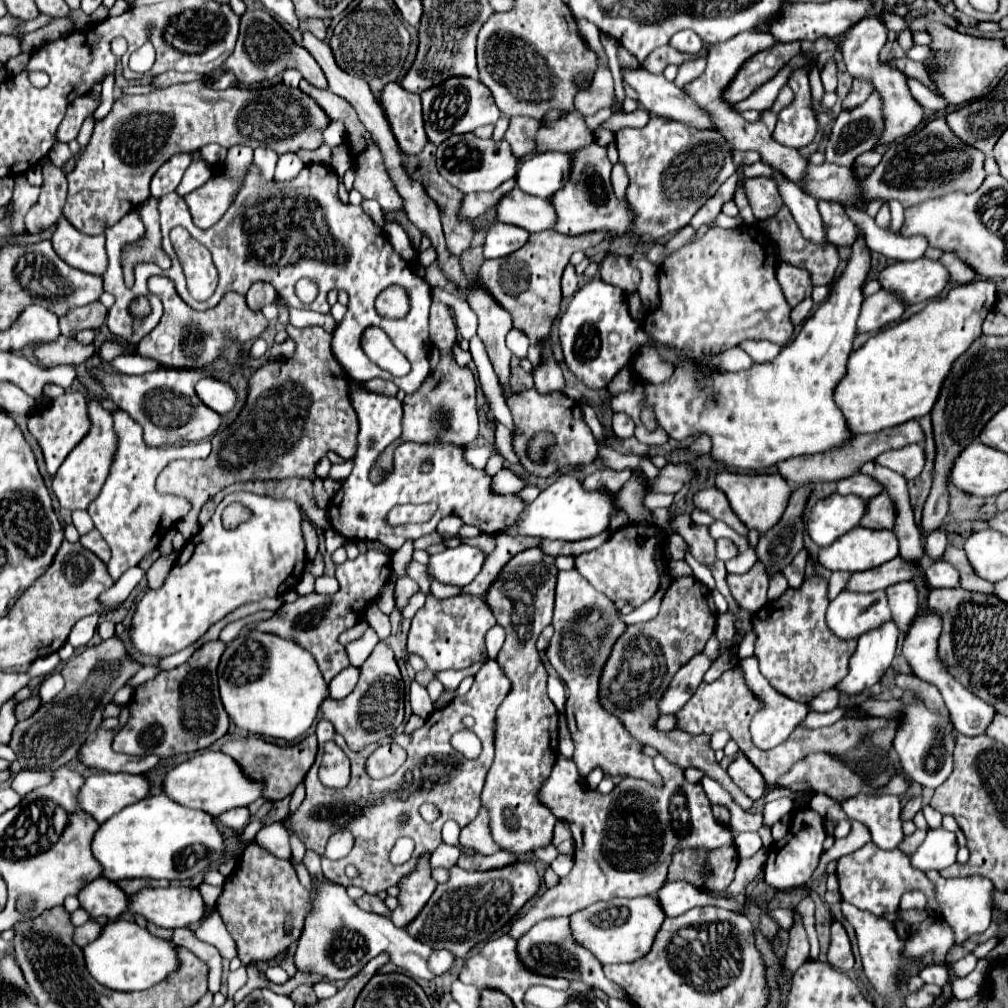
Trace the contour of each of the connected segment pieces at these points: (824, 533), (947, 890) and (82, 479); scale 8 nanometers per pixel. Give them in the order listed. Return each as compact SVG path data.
M836 492L816 502L806 522L810 538L818 546L834 542L834 538L840 538L846 534L846 530L858 526L858 518L862 518L862 506L866 506L862 498L840 496Z
M926 872L926 876L936 886L936 898L940 904L942 918L954 928L956 944L962 944L972 934L982 934L990 926L992 918L992 890L990 882L982 876L970 876L970 878L942 878L938 872Z
M98 400L88 402L88 418L90 418L90 432L86 434L86 438L82 438L82 442L78 442L74 452L68 454L68 458L62 462L52 482L52 490L60 506L68 510L86 510L88 504L100 494L102 482L106 480L106 474L110 472L110 462L112 462L116 440L118 440L112 430L110 412L104 410Z

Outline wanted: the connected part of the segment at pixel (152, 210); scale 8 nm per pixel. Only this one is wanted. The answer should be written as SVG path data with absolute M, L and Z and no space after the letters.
M148 198L148 200L138 208L138 214L140 214L140 218L142 218L148 234L160 232L160 224L158 224L158 200Z

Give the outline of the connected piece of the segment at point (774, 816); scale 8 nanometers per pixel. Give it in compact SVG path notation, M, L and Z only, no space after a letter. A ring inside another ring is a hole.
M778 798L774 802L768 802L764 806L764 826L772 828L778 820L782 820L784 816L788 816L794 808L794 800L790 798Z

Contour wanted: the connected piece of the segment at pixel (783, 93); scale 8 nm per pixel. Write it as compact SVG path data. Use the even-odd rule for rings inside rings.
M787 85L783 86L780 90L778 97L772 107L773 112L779 113L784 107L789 105L794 99L794 93Z

